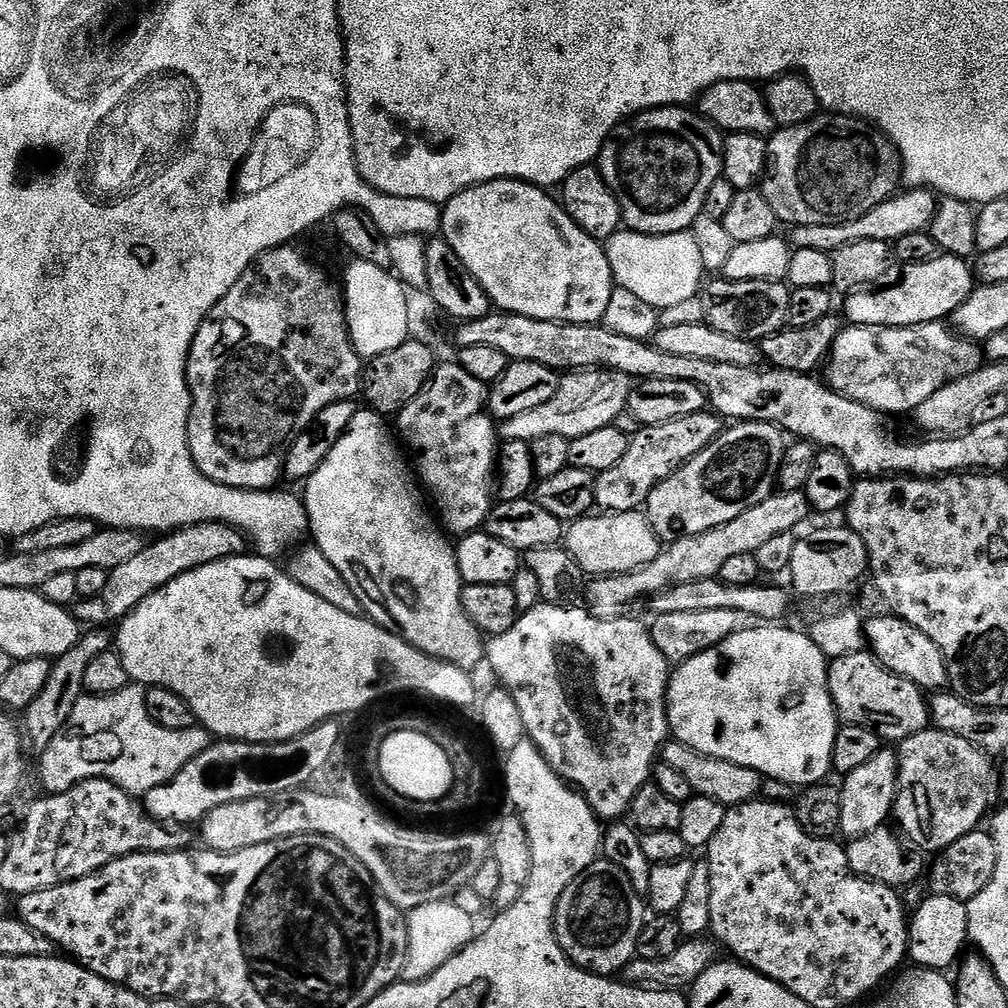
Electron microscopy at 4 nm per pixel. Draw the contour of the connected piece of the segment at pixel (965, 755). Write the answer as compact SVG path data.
M931 726L923 732L899 741L898 778L896 779L896 800L891 815L896 818L895 827L902 833L907 843L915 846L921 853L938 854L948 848L958 838L977 831L981 827L980 819L990 812L988 803L992 800L992 791L996 788L996 768L993 761L978 746L958 738L955 734L946 734Z

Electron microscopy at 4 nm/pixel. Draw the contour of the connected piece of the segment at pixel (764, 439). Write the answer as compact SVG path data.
M746 420L725 427L706 450L654 486L646 505L654 534L662 542L671 542L734 522L738 514L773 495L785 447L785 433L772 424Z

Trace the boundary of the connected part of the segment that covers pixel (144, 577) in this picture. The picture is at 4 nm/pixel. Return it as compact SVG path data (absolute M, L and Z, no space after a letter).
M222 522L191 524L189 528L178 528L153 540L156 540L153 544L152 541L145 543L138 555L108 574L106 590L102 590L98 598L86 598L75 605L74 615L81 625L115 625L129 616L143 600L150 598L150 594L174 582L174 578L190 570L198 570L202 566L210 566L210 562L242 556L246 552L244 533Z

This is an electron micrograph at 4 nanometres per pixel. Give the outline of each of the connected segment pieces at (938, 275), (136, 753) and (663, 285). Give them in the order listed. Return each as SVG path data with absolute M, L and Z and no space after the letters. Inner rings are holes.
M943 254L934 260L903 265L904 277L897 284L879 290L857 290L847 297L842 316L849 325L918 326L947 321L970 298L974 287L974 277L968 260ZM880 291L881 292L876 292ZM848 319L848 320L847 320Z
M130 682L125 688L109 696L81 696L66 726L62 726L54 742L50 742L50 746L43 749L40 776L38 772L39 787L41 784L44 787L43 791L51 794L70 790L81 780L109 780L122 790L143 794L154 790L154 786L162 786L167 780L173 780L195 756L208 749L210 733L202 727L166 730L166 726L158 726L158 722L154 722L150 714L146 714L145 691L145 685Z
M621 230L606 242L606 251L613 281L657 310L695 300L701 291L706 273L691 231L648 236Z

